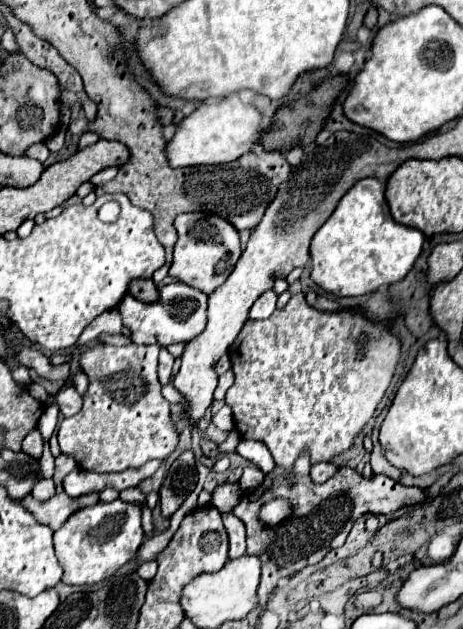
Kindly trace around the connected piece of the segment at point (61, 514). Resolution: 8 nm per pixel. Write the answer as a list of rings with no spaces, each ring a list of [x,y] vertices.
[[[59,493],[45,503],[37,503],[37,501],[33,501],[31,495],[27,495],[21,503],[35,515],[37,521],[41,521],[41,523],[49,525],[53,531],[57,531],[75,511],[89,507],[89,505],[97,505],[97,501],[99,501],[99,493],[89,493],[89,495],[77,497],[77,499],[71,499],[65,493]]]

